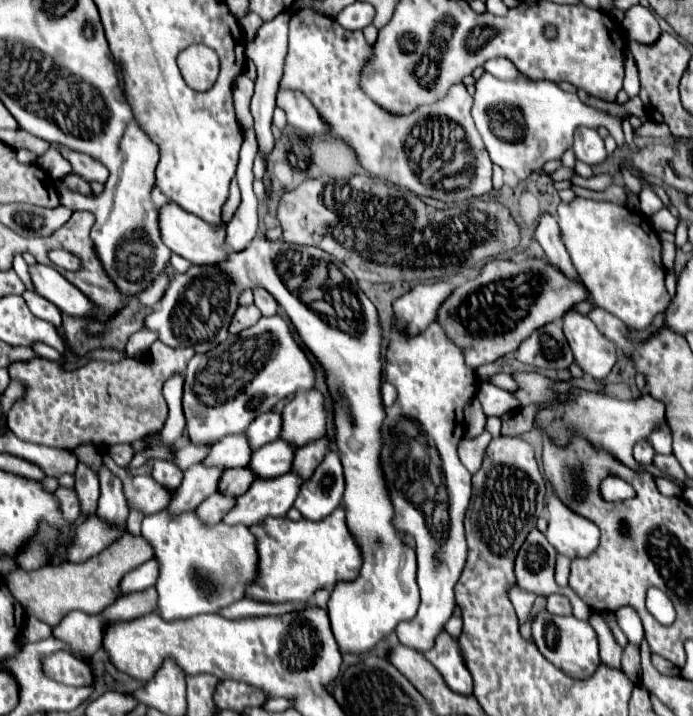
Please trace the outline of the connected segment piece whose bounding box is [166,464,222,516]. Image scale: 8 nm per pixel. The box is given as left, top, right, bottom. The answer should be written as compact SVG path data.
M202 464L190 466L184 472L184 480L180 488L176 488L176 496L172 496L172 504L168 504L166 512L170 516L192 512L204 498L216 492L220 474L222 470L218 468L206 468Z

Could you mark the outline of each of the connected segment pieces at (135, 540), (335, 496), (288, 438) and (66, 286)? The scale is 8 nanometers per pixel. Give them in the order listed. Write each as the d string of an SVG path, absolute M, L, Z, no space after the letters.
M124 534L118 540L114 540L108 548L104 548L100 554L88 558L82 564L60 562L60 564L48 564L34 572L24 572L18 568L10 572L10 576L6 576L6 584L12 596L26 608L30 616L36 616L38 620L56 626L72 610L80 610L86 614L100 614L106 606L114 604L118 598L120 580L130 570L138 568L152 556L154 550L142 536Z
M328 450L312 478L304 482L294 506L308 520L322 520L334 508L340 506L344 492L344 474L340 458L334 450Z
M316 390L298 392L294 400L284 406L280 438L292 448L320 440L326 434L326 406Z
M36 264L30 268L34 288L40 296L50 300L60 312L80 318L94 312L94 304L74 284L70 284L56 268Z

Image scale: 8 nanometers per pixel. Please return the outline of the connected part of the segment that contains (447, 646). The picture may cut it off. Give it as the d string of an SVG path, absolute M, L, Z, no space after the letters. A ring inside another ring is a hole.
M442 632L436 638L436 644L432 650L428 650L424 654L444 676L446 684L464 696L472 696L474 694L474 684L472 684L472 676L470 672L464 668L464 662L460 658L460 650L458 650L458 642L448 636L446 632Z

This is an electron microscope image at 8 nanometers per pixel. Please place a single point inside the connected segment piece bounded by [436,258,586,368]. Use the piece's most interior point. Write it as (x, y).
(488, 316)

